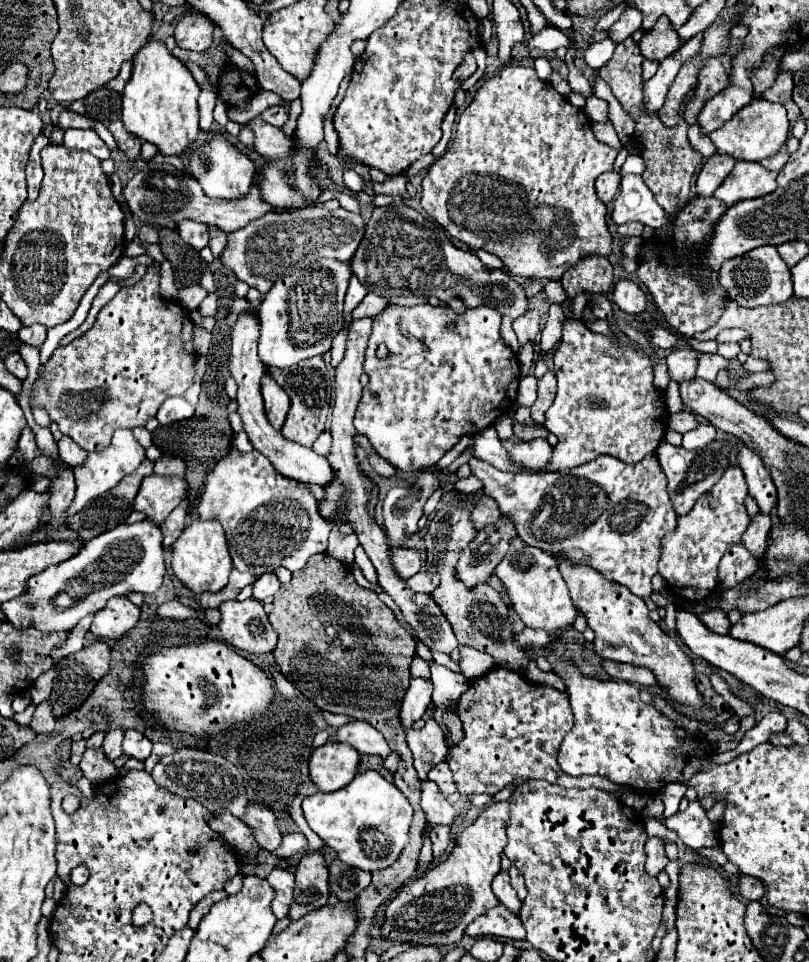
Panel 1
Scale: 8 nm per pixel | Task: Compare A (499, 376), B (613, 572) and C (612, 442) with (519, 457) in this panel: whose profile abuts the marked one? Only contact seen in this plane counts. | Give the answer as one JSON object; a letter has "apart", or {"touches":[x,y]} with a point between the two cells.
{"A":"apart","B":{"touches":[535,471]},"C":{"touches":[550,459]}}

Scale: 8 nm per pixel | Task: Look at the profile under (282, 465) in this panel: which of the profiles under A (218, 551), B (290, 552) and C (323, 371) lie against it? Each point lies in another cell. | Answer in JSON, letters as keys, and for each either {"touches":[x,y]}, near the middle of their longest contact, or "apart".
{"A":"apart","B":{"touches":[276,469]},"C":{"touches":[294,441]}}

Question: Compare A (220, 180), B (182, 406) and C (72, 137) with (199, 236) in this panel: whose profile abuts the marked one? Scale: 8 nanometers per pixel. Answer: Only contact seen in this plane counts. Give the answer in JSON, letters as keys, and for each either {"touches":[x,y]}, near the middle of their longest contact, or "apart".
{"A":"apart","B":"apart","C":"apart"}

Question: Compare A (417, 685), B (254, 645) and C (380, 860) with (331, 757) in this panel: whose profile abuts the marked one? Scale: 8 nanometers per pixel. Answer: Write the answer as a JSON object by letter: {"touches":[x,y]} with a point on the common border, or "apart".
{"A":"apart","B":"apart","C":{"touches":[339,788]}}

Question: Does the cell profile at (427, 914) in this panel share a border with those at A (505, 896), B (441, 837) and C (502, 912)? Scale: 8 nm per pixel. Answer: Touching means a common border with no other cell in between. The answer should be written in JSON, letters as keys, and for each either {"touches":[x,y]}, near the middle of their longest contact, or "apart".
{"A":{"touches":[492,889]},"B":{"touches":[446,851]},"C":{"touches":[478,915]}}

